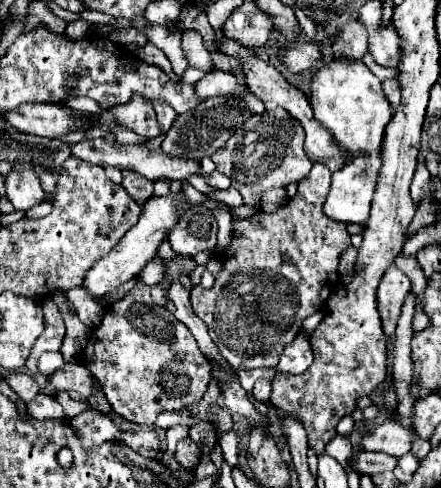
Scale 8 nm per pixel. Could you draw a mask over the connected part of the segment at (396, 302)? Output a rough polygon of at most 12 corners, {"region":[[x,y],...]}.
{"region":[[393,266],[385,272],[377,304],[385,336],[393,336],[411,280]]}

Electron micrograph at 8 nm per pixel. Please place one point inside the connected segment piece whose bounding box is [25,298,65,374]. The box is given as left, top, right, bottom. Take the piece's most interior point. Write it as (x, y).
(52, 336)

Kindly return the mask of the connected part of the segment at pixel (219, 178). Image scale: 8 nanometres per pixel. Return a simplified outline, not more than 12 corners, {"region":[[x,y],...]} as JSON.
{"region":[[221,172],[203,176],[213,190],[229,188],[229,178]]}

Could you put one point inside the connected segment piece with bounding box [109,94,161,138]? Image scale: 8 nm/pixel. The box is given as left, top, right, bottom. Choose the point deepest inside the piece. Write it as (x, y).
(138, 115)

